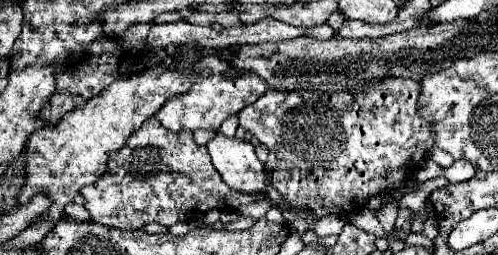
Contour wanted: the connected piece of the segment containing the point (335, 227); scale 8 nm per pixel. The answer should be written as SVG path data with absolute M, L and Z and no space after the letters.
M327 215L322 221L318 221L318 225L314 227L314 233L316 233L319 238L337 235L341 233L345 223L346 219L344 216Z

